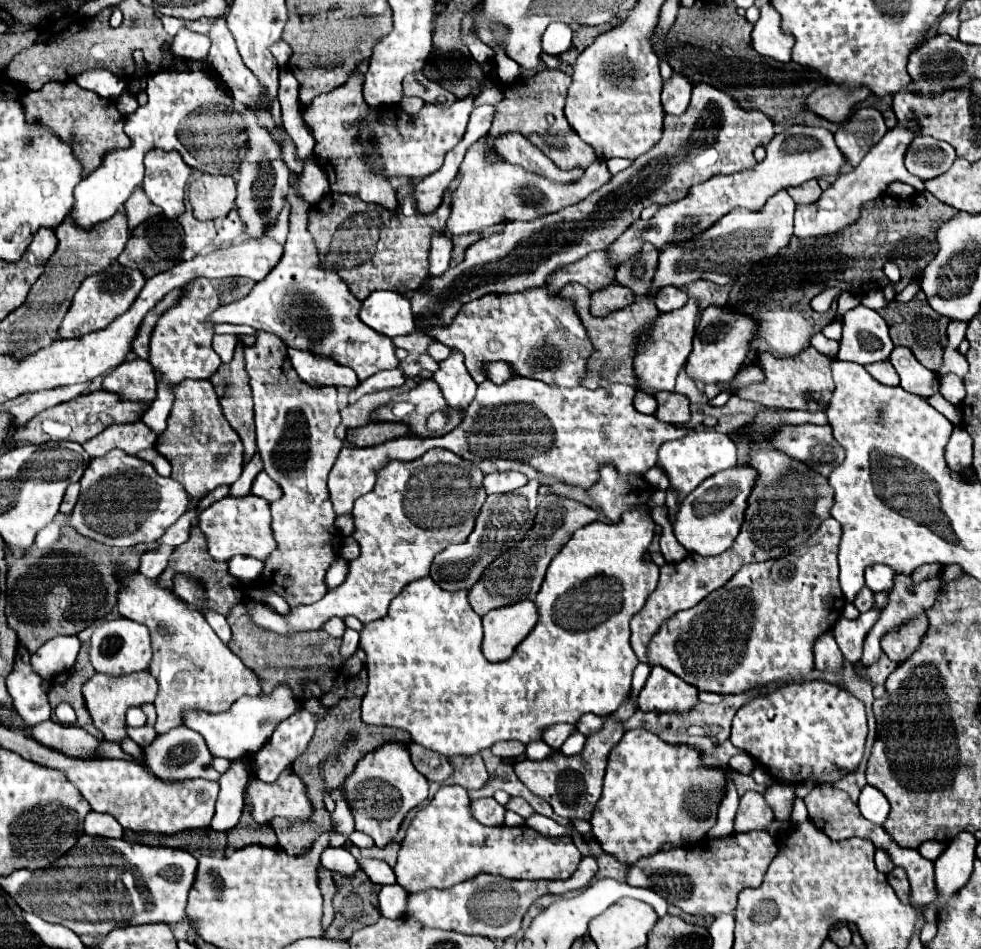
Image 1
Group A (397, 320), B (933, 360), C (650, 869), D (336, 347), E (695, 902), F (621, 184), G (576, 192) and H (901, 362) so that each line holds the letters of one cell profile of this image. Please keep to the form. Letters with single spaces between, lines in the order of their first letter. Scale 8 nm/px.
A
B
C E
D
F
G
H

